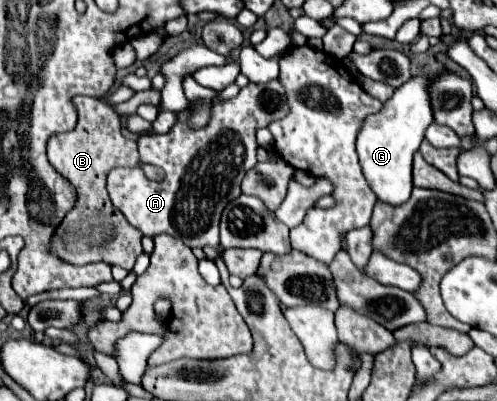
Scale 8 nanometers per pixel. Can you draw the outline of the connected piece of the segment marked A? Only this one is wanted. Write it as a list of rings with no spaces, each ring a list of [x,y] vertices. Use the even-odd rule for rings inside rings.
[[[274,79],[266,85],[248,83],[240,93],[224,103],[212,105],[212,119],[206,127],[192,131],[186,123],[188,109],[180,113],[180,121],[166,133],[158,137],[140,137],[138,149],[140,149],[140,161],[150,163],[156,167],[162,167],[166,171],[166,177],[162,181],[150,181],[144,177],[144,173],[136,169],[112,169],[108,173],[108,193],[112,203],[124,213],[124,217],[142,231],[146,237],[156,237],[158,233],[170,233],[170,237],[180,239],[188,247],[216,247],[220,243],[220,217],[224,207],[236,199],[240,191],[240,181],[248,169],[256,165],[256,137],[254,131],[258,127],[266,127],[270,121],[278,121],[290,113],[290,105],[286,101],[286,89],[284,85]]]

